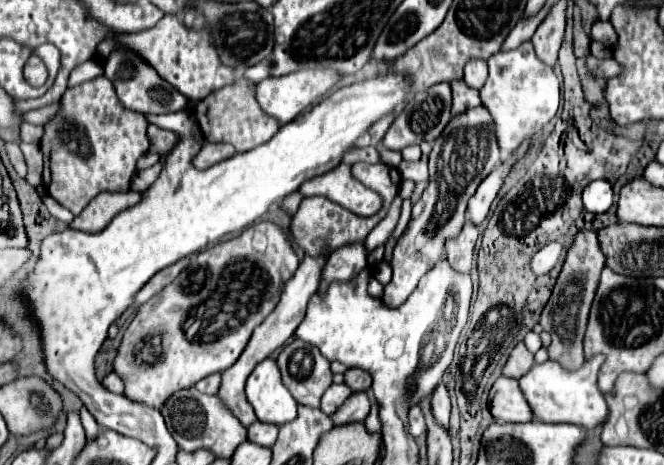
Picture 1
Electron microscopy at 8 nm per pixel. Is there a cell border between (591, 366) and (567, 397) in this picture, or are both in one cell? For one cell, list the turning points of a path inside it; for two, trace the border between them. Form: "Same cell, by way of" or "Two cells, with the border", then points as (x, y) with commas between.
Same cell, by way of (573, 387)

